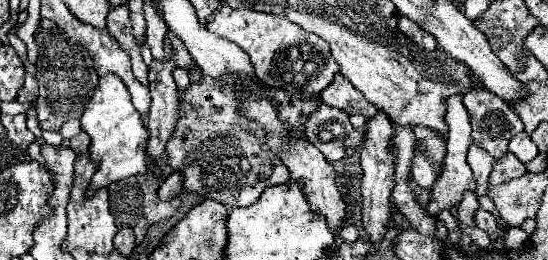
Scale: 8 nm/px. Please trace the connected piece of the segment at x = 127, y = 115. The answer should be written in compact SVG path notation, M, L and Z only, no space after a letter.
M106 74L100 78L98 88L94 90L94 96L92 96L90 104L86 106L80 122L82 122L82 130L88 132L92 138L90 158L100 162L98 172L92 176L88 196L112 182L118 182L128 176L144 174L148 170L148 166L146 166L148 130L138 114L138 110L134 110L134 106L132 106L130 92L126 90L126 86L122 84L122 80L116 74Z

